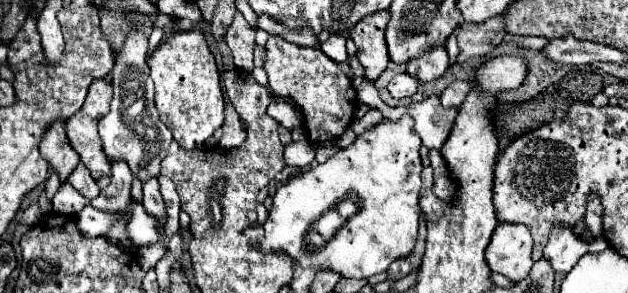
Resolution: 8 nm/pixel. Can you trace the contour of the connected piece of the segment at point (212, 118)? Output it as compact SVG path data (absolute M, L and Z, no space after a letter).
M198 28L174 34L156 48L156 52L148 58L148 66L150 78L156 86L154 102L160 120L170 128L174 140L184 146L184 150L204 146L204 142L224 122L224 96L220 88L220 72L212 52L208 50L204 34Z

